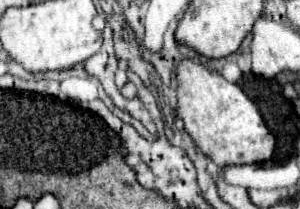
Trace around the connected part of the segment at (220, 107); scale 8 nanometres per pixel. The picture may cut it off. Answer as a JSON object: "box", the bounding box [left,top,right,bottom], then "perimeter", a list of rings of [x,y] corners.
{"box":[176,58,276,166],"perimeter":[[[188,58],[178,66],[176,84],[176,114],[184,122],[186,134],[218,166],[254,164],[272,158],[276,140],[264,124],[258,106],[242,92],[240,86],[230,84],[222,74]]]}

